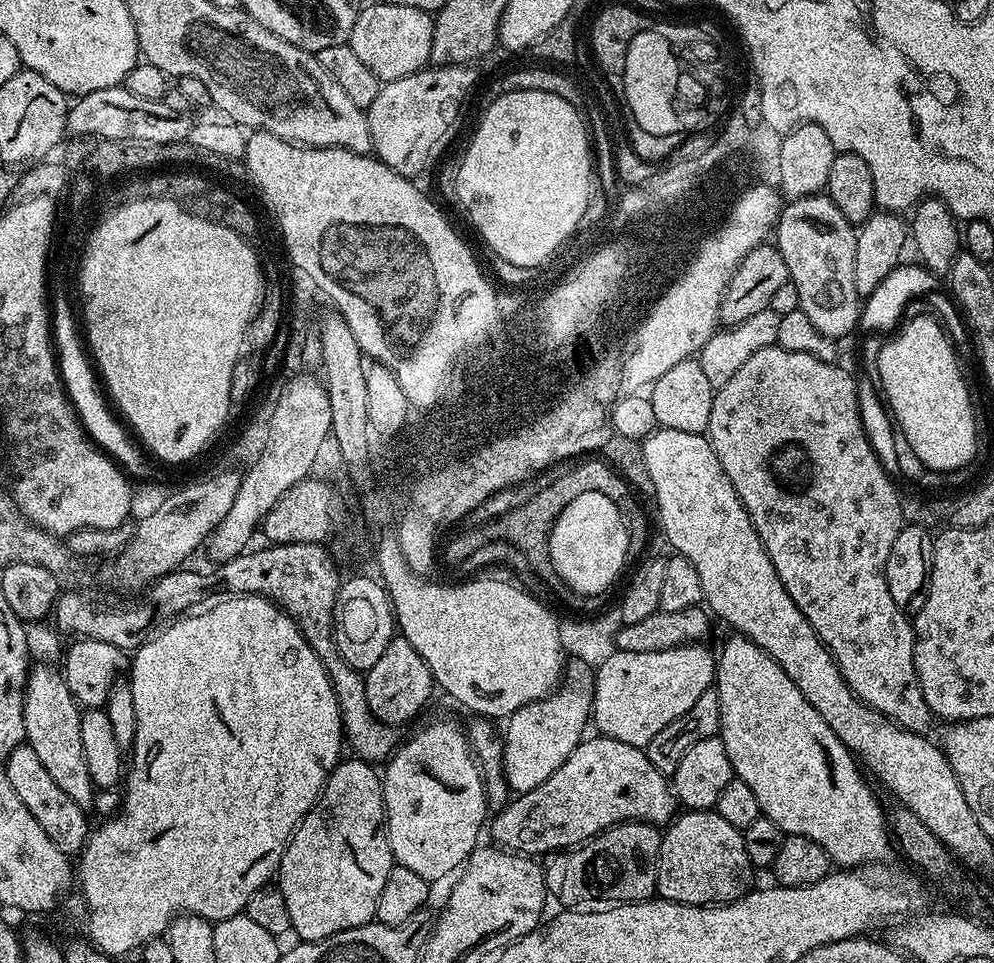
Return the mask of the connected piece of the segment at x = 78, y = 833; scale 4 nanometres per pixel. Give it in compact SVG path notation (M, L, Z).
M27 742L19 744L6 757L2 770L10 778L10 786L14 786L14 791L18 793L18 798L22 798L26 810L34 814L34 822L38 822L38 826L42 826L42 830L50 834L50 842L54 842L54 846L58 846L58 850L63 852L79 853L90 835L89 817L65 792L58 790L54 778L50 778L50 773L42 767L42 762L38 762L38 754L34 754Z

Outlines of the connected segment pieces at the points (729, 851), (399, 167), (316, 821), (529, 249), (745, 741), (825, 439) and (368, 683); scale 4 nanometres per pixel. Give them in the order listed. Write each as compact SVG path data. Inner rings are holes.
M684 810L673 819L672 823L663 829L660 838L660 856L656 859L656 891L659 899L673 900L675 904L703 904L711 906L713 904L730 904L733 900L737 900L740 896L745 896L753 887L752 875L754 869L750 858L746 854L746 846L744 845L743 831L734 826L730 826L730 822L726 822L726 818L722 818L714 810Z
M470 64L425 66L406 78L389 80L367 108L372 152L387 168L409 178L428 164L436 143L447 134L460 112L460 103L476 84L477 69Z
M359 758L341 759L340 763L333 768L328 776L328 781L324 783L324 790L320 793L320 799L304 815L304 821L300 823L296 833L289 840L286 850L282 854L282 862L278 869L278 887L282 890L282 898L286 898L286 910L290 910L290 922L292 923L292 932L295 933L301 941L305 940L325 940L342 930L357 928L363 924L373 923L376 907L378 906L378 894L382 894L382 886L386 883L386 874L390 874L393 866L392 851L388 845L388 833L386 831L386 821L384 818L384 785L379 771L375 772L373 765L367 760Z
M518 90L517 92L501 92L495 97L496 101L484 112L468 149L464 152L464 161L455 169L457 198L459 207L468 211L474 227L480 231L480 236L490 246L491 254L498 255L506 262L514 263L518 267L534 267L539 269L542 264L556 252L556 247L579 226L585 219L588 202L594 193L592 187L592 168L594 172L594 148L590 143L590 128L586 120L580 117L581 109L571 104L557 94L546 93L542 90Z
M732 634L729 637L729 640L724 644L724 649L718 652L716 656L714 691L720 699L720 730L718 735L720 741L726 746L726 754L730 754L735 779L746 782L746 786L750 786L750 791L758 798L758 806L763 815L769 816L787 835L805 836L810 838L810 842L818 842L818 846L822 846L822 850L826 850L829 861L833 865L847 870L883 861L885 859L883 856L888 852L888 844L890 848L890 820L886 815L886 808L884 812L883 806L880 805L875 790L864 781L865 773L856 757L853 756L852 751L838 738L838 734L834 734L834 730L830 730L830 726L826 726L826 718L822 718L822 714L818 714L818 710L814 710L814 706L810 706L810 702L806 702L802 690L798 690L798 686L794 686L794 682L788 677L786 670L782 670L782 666L778 666L778 662L774 662L774 658L770 658L770 654L766 654L766 650L762 650L751 640L747 640L739 634Z
M779 346L763 348L754 354L750 354L750 358L746 358L746 362L742 362L742 366L738 370L738 374L734 374L734 378L730 378L730 382L726 382L721 388L715 389L712 398L712 409L710 410L710 422L708 423L707 438L712 443L714 454L718 454L718 462L722 462L722 470L726 474L726 478L730 478L730 482L734 486L734 490L738 494L738 498L746 506L746 510L750 514L750 522L754 522L754 530L758 530L758 538L762 538L762 546L766 546L766 554L770 554L770 562L774 562L774 570L778 570L778 578L782 578L782 586L786 586L786 594L790 594L790 598L794 598L794 602L798 606L798 610L802 610L802 614L806 614L806 618L810 622L810 626L814 626L814 630L818 634L821 642L831 650L832 656L836 660L836 665L842 670L842 678L846 678L846 682L850 686L853 696L857 696L864 704L868 704L874 710L882 713L886 719L892 720L899 726L911 732L921 734L927 733L928 727L934 723L934 717L931 710L926 706L926 698L922 694L922 686L918 682L918 674L914 666L914 642L916 634L914 624L911 619L903 612L898 610L898 606L894 606L894 598L890 598L890 589L886 586L886 558L890 558L890 546L894 546L894 538L898 538L902 527L902 517L900 515L901 493L896 493L896 488L892 485L890 477L884 473L884 468L880 465L880 460L876 457L876 452L872 449L872 444L868 441L868 432L864 429L864 420L860 417L860 392L856 389L856 380L844 368L839 368L839 363L828 363L820 360L814 353L795 352L794 350L784 349Z
M394 638L390 646L386 646L382 658L370 666L368 672L363 673L364 693L366 694L366 706L374 718L378 718L383 724L401 726L408 724L428 704L428 699L434 692L434 681L430 666L410 646L410 642L403 638Z

